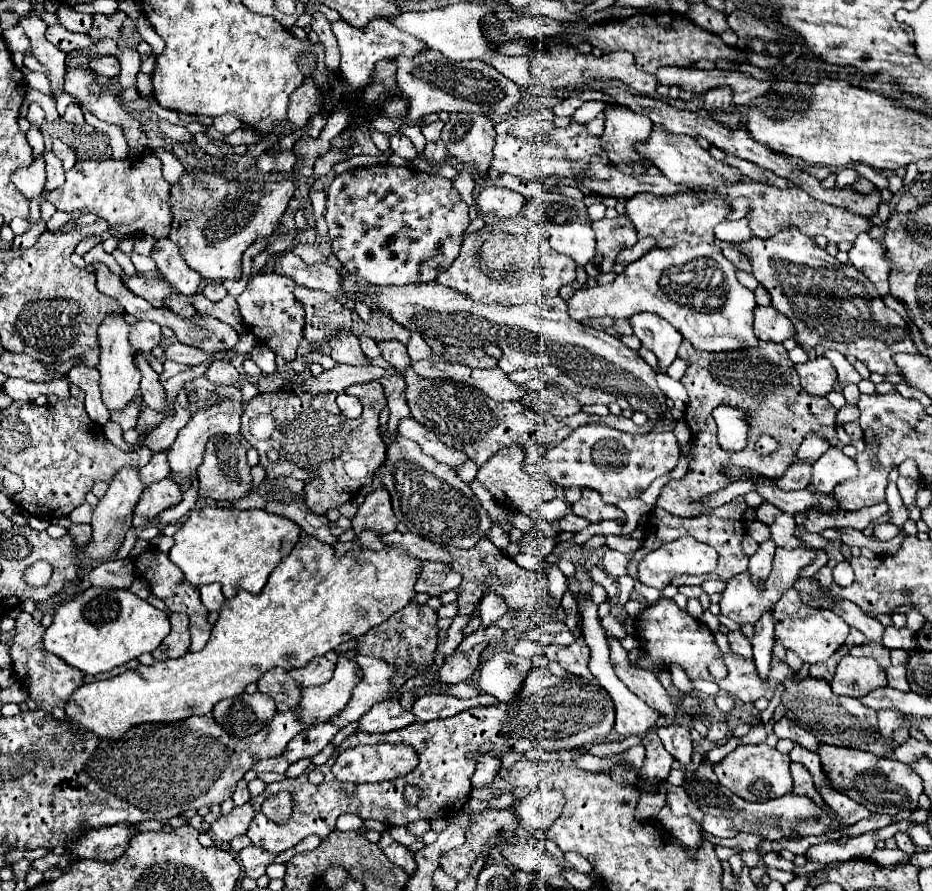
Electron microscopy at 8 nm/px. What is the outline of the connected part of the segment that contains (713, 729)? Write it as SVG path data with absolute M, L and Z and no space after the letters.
M710 723L706 739L710 739L712 743L720 743L720 741L726 739L726 735L728 735L728 725L726 723Z

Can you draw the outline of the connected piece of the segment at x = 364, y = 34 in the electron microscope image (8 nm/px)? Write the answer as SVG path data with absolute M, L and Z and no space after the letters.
M382 17L370 21L364 29L356 29L344 21L336 21L336 23L332 23L332 31L334 31L340 51L342 51L340 73L346 79L346 83L350 85L350 89L358 89L358 91L362 91L366 85L370 85L370 73L380 59L386 59L386 57L392 59L398 55L414 57L416 53L422 53L428 49L420 39L396 29L392 23L388 23Z

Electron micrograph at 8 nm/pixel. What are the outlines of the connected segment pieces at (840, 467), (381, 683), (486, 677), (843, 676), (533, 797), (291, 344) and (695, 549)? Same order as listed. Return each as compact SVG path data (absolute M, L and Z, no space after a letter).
M830 447L814 465L810 477L810 489L820 493L832 493L832 489L844 481L854 479L858 475L858 467L854 459L846 457L838 447Z
M356 655L356 663L364 671L364 679L356 685L352 691L352 699L348 705L330 719L336 727L346 727L348 723L358 721L374 703L380 703L386 699L386 695L392 691L392 673L396 671L394 665L388 665L376 657L368 655Z
M500 651L482 665L478 687L482 693L494 695L500 703L510 703L520 693L528 669L530 659Z
M844 657L832 679L832 691L836 695L864 697L874 689L886 687L886 673L870 657Z
M536 787L514 805L514 813L520 819L522 829L532 831L548 831L556 817L560 817L564 805L564 797L556 789Z
M260 273L250 277L244 293L238 297L240 313L246 327L256 335L256 339L272 349L276 355L282 355L286 361L296 359L296 347L302 341L302 327L304 327L304 309L300 301L294 297L296 283L290 277L272 273L270 277Z
M680 537L640 561L638 581L664 589L678 575L704 575L716 569L716 551L692 537Z

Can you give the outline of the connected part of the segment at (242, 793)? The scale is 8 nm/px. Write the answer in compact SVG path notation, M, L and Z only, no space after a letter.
M242 779L240 783L238 783L238 787L236 787L236 791L234 791L232 799L234 799L234 803L236 803L236 805L244 805L246 801L250 801L250 793L248 793L248 783L246 783L244 779Z

